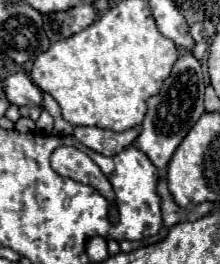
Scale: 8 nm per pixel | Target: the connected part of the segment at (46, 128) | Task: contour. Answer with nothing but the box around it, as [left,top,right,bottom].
[36,110,54,134]

